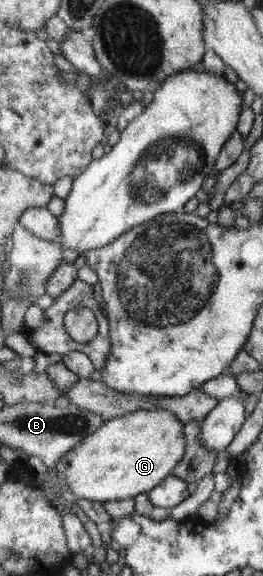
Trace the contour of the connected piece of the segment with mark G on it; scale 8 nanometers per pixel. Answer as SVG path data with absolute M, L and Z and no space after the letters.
M168 410L123 413L103 424L57 462L56 482L65 483L76 500L106 503L149 493L174 471L185 454L184 424Z

